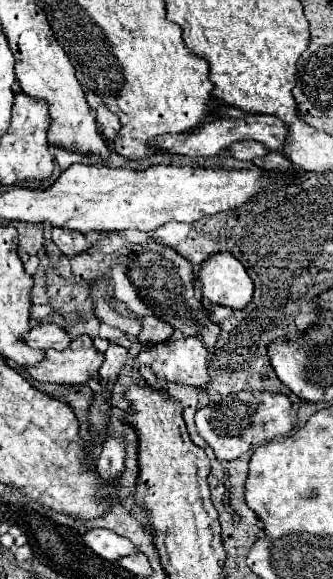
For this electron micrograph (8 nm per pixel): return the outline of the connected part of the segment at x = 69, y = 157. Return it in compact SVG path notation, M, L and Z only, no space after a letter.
M59 151L55 159L57 159L57 163L59 163L61 171L69 169L69 165L73 165L73 163L95 165L95 163L99 161L99 157L93 157L93 155L85 155L85 153L73 153L73 151Z

